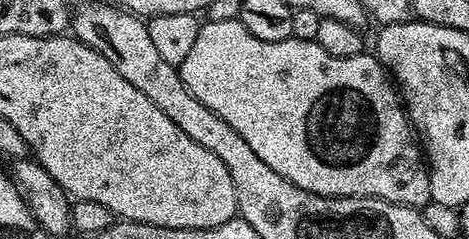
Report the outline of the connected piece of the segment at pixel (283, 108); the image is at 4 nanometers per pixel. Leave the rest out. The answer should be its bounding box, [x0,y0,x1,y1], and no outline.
[179,19,433,210]

